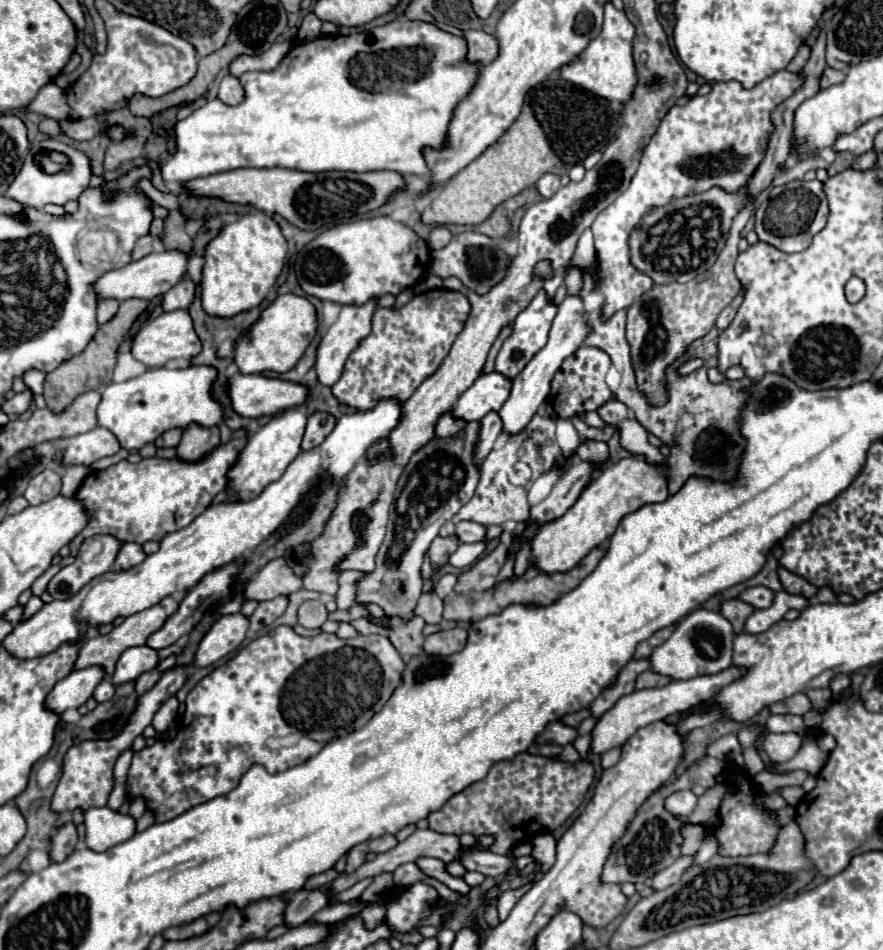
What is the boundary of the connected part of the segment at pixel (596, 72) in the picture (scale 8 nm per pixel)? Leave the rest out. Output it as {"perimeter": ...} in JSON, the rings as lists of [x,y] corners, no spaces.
{"perimeter":[[[610,2],[604,6],[604,28],[592,44],[572,62],[562,68],[562,78],[594,92],[600,98],[606,100],[618,100],[618,102],[628,102],[634,96],[638,76],[636,76],[636,66],[632,58],[632,38],[634,38],[634,26],[630,24],[628,16],[624,10],[616,10]]]}

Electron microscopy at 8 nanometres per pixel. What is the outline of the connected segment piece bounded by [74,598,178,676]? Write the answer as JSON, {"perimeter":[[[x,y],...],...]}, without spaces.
{"perimeter":[[[164,598],[160,604],[144,610],[144,612],[136,612],[136,614],[124,618],[124,622],[120,626],[114,626],[114,630],[110,634],[106,634],[106,636],[100,636],[100,634],[98,636],[90,636],[80,646],[78,658],[74,662],[74,670],[84,670],[84,668],[90,668],[90,666],[100,666],[106,672],[106,676],[112,676],[114,674],[114,666],[116,666],[118,658],[122,656],[122,652],[126,648],[130,648],[130,646],[142,646],[142,644],[146,644],[148,636],[152,632],[156,632],[166,622],[166,618],[176,612],[176,608],[178,608],[178,602],[174,598]]]}

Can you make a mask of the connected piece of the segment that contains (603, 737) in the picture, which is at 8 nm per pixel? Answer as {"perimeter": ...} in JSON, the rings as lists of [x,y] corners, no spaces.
{"perimeter":[[[726,668],[724,672],[716,674],[716,676],[698,676],[698,678],[692,678],[692,680],[682,680],[682,682],[670,682],[668,686],[664,688],[650,688],[650,690],[638,690],[638,692],[632,692],[628,696],[622,696],[608,712],[604,712],[604,716],[598,718],[594,730],[592,730],[592,744],[590,744],[590,750],[594,754],[604,754],[606,750],[610,748],[620,748],[638,728],[642,726],[648,726],[652,722],[658,722],[658,720],[664,720],[666,716],[670,714],[676,714],[676,712],[682,712],[682,710],[688,710],[700,702],[706,702],[708,698],[712,698],[722,686],[730,684],[732,680],[736,680],[738,676],[742,676],[744,670],[742,668]]]}

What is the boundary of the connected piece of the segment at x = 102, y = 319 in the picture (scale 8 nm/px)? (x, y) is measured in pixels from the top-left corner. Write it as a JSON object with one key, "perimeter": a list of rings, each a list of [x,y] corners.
{"perimeter":[[[104,298],[104,300],[98,304],[98,322],[100,322],[100,324],[110,322],[110,320],[116,316],[118,306],[120,306],[120,300],[116,300],[116,298]]]}

